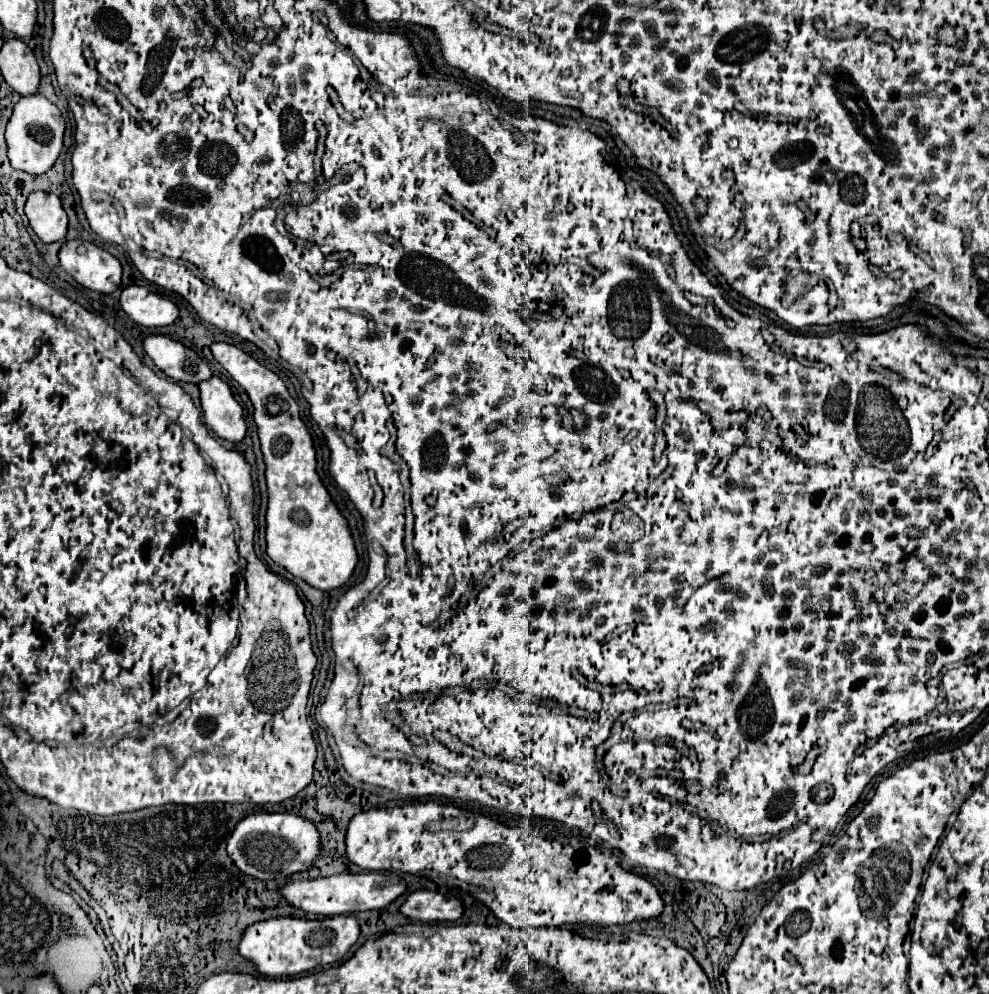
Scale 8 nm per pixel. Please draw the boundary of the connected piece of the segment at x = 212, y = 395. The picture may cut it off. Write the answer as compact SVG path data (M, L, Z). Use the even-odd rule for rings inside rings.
M214 376L212 380L198 384L198 388L206 426L224 440L240 442L246 434L244 412L242 406L234 400L228 384Z

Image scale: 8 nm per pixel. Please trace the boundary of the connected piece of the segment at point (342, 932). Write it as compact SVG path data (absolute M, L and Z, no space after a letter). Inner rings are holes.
M334 916L324 920L280 917L248 926L238 950L244 958L256 964L260 974L268 978L296 976L302 972L312 972L316 968L322 970L334 962L340 962L356 944L358 936L360 926L354 916Z

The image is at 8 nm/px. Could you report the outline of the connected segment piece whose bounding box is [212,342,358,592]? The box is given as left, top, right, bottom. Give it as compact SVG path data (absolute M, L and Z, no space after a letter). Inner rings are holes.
M216 342L212 344L212 354L246 390L254 404L254 420L258 424L270 494L266 510L268 556L292 576L302 578L314 588L324 592L340 588L352 576L358 564L358 552L354 548L348 520L340 514L316 472L314 442L306 424L300 420L298 404L274 372L258 364L240 348Z

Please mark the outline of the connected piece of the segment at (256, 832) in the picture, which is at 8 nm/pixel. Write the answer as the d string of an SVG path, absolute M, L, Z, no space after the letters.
M286 812L250 814L238 822L228 840L228 854L234 864L244 874L260 880L282 880L296 872L310 870L318 860L320 848L318 828L310 820Z

